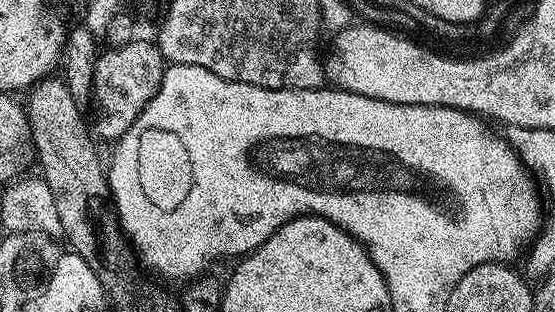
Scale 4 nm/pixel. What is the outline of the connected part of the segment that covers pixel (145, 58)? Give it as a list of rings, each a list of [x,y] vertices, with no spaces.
[[[139,39],[99,52],[92,98],[92,133],[99,142],[102,140],[117,143],[128,131],[128,127],[136,123],[140,111],[144,111],[144,107],[148,107],[148,103],[156,95],[167,64],[166,58],[153,40]]]

